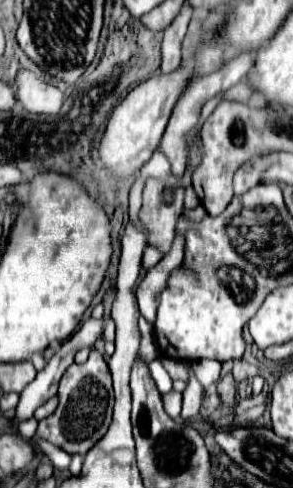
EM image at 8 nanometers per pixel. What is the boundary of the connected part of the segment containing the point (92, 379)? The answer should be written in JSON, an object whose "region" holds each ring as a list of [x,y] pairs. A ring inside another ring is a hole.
{"region":[[[92,348],[86,363],[82,363],[82,365],[72,363],[60,381],[58,409],[50,417],[38,421],[36,437],[42,437],[68,453],[86,455],[104,437],[104,433],[108,431],[108,427],[112,423],[114,389],[106,385],[102,385],[105,389],[100,389],[100,383],[109,379],[111,376],[107,362],[95,348]]]}

